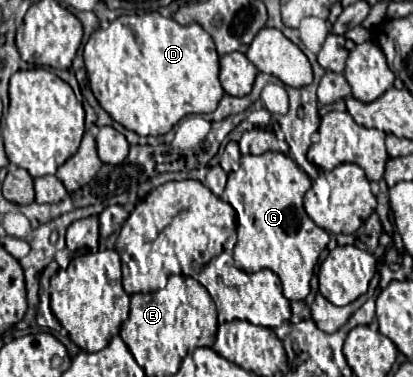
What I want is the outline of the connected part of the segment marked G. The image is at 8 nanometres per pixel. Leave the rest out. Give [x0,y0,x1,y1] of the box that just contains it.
[222,151,330,301]

